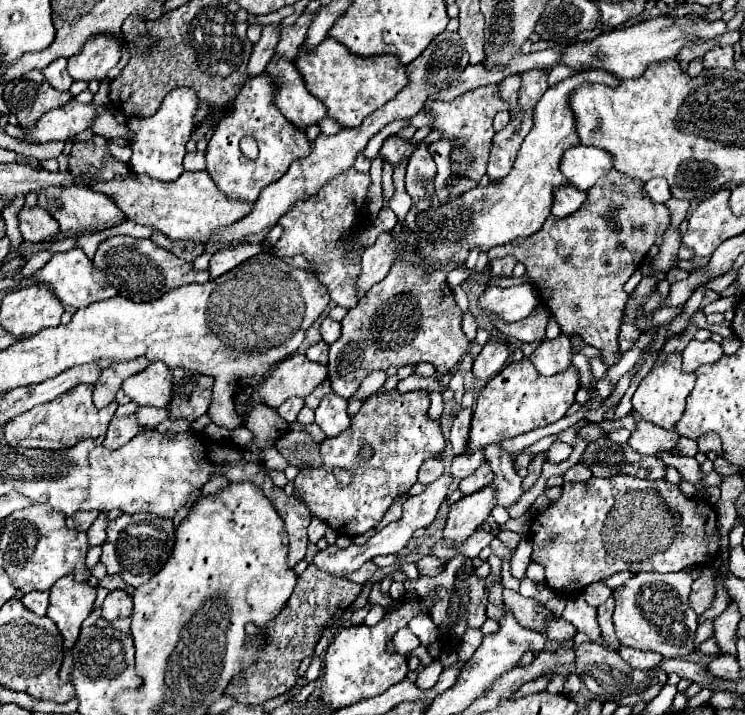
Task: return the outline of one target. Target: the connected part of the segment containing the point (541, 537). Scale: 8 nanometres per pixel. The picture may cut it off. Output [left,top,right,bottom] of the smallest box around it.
[530,476,720,596]

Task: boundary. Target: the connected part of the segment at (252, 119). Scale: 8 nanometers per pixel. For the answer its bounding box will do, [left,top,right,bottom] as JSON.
[206,74,310,202]

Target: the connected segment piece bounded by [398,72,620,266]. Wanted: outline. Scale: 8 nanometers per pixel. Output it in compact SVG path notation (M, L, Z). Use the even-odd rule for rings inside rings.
M580 72L548 88L534 108L534 126L528 132L512 170L504 178L494 180L488 186L476 186L460 196L448 198L448 202L438 204L436 208L418 212L416 230L412 232L404 228L398 236L400 242L408 242L420 254L426 266L444 266L464 264L472 248L488 252L494 246L512 244L518 238L536 234L542 228L544 220L550 216L554 188L568 184L568 180L564 180L560 172L560 156L568 148L580 144L576 136L576 124L568 108L568 96L584 82L604 82L608 86L620 84L618 78L608 76L606 72Z

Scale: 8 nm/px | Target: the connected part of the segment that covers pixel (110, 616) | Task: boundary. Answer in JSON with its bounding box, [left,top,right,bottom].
[102,590,132,622]

